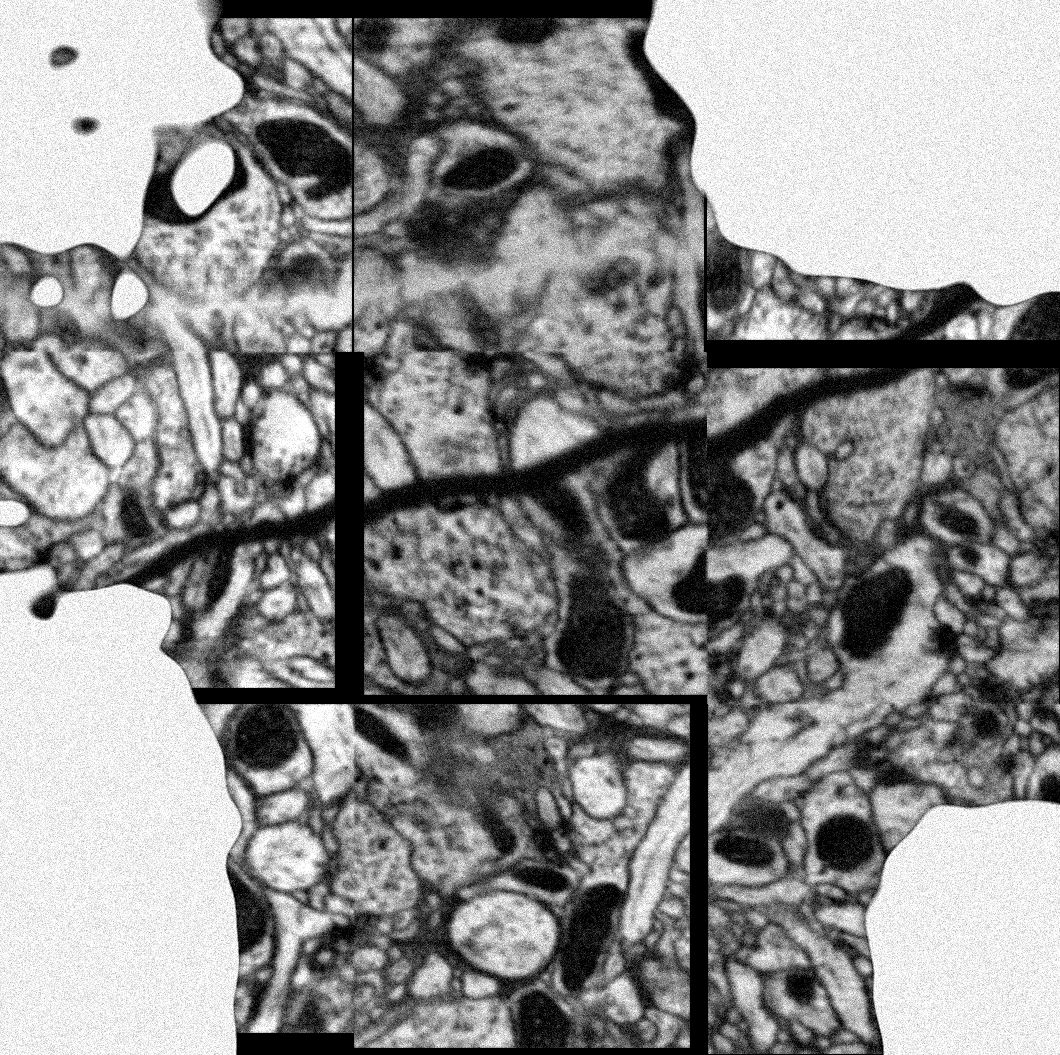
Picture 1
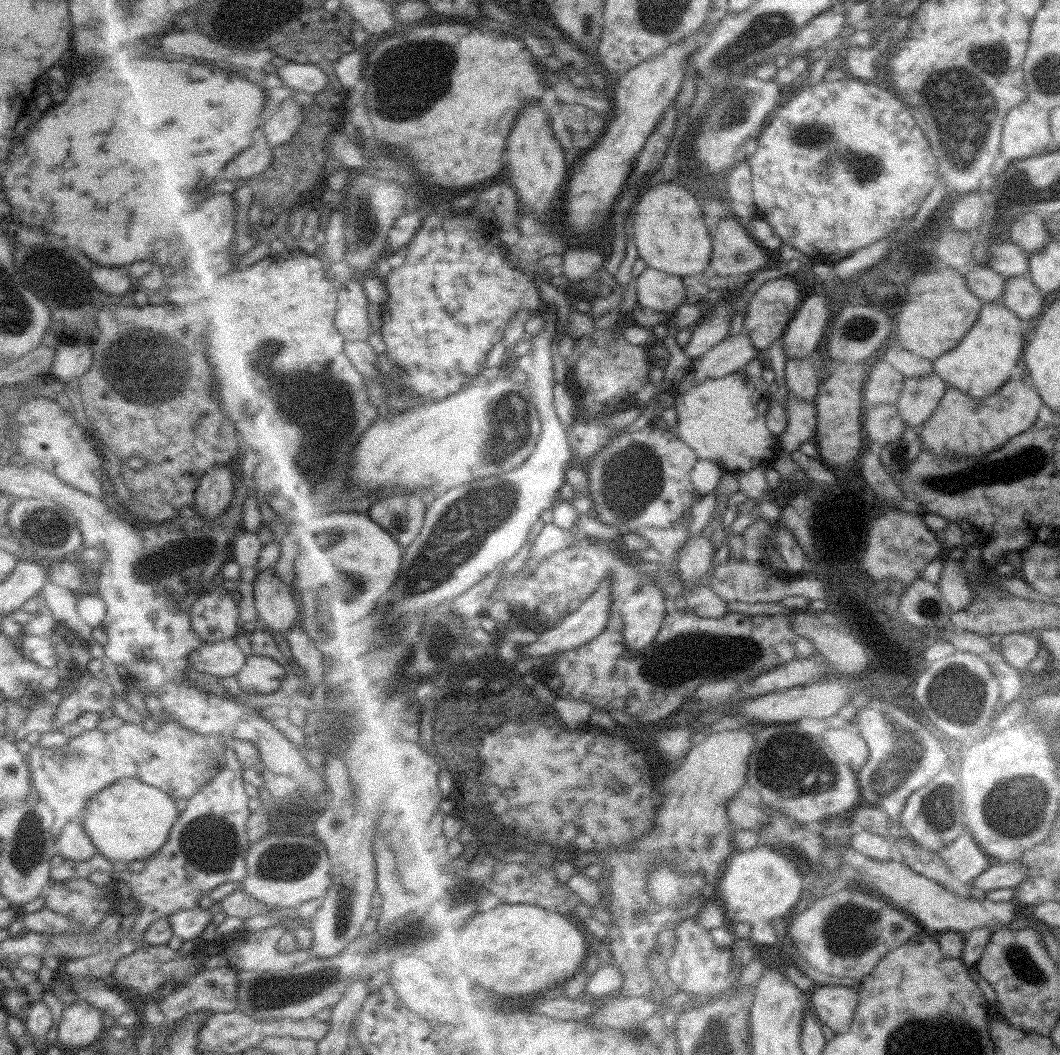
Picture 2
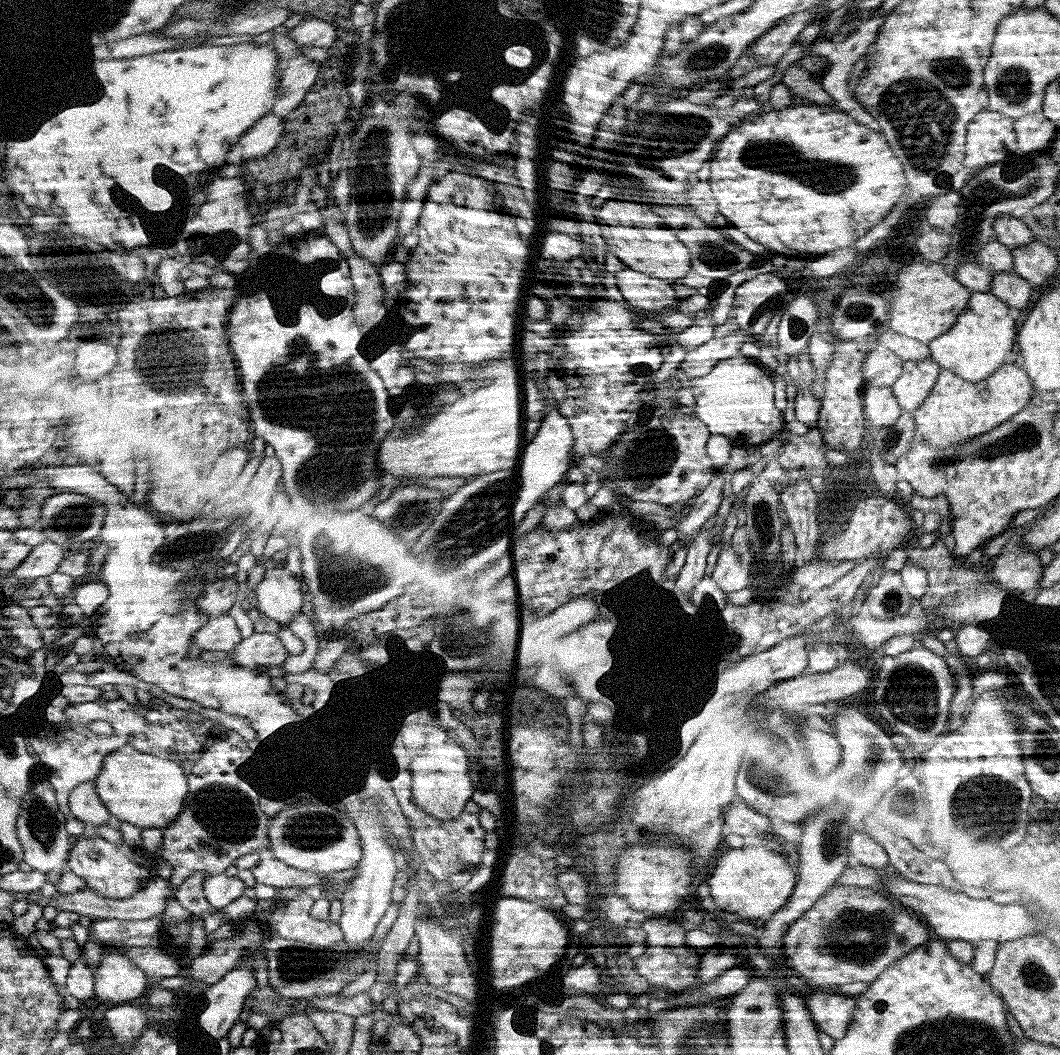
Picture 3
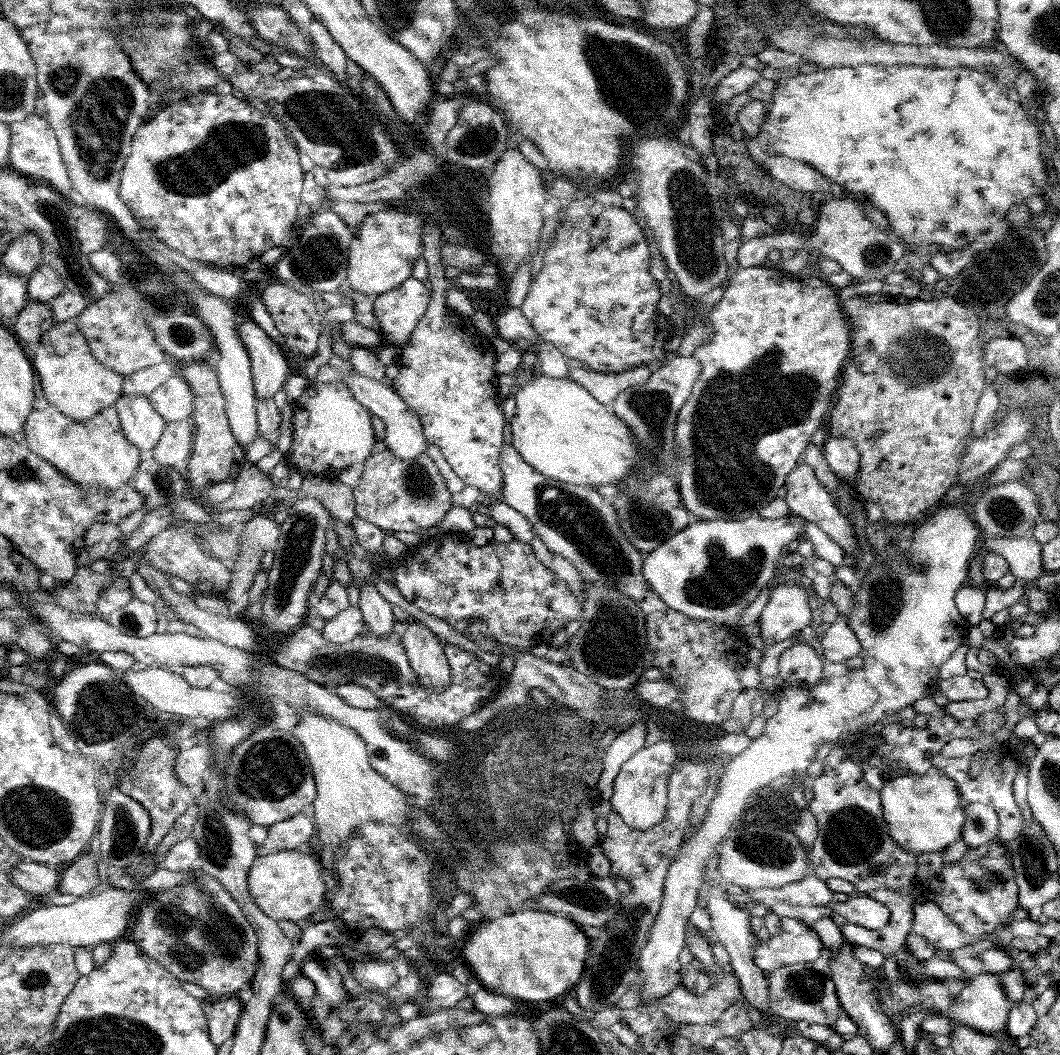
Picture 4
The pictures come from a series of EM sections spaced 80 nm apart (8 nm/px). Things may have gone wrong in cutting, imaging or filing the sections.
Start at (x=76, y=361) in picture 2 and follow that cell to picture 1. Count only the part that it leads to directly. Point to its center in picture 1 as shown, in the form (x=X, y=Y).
(x=961, y=334)

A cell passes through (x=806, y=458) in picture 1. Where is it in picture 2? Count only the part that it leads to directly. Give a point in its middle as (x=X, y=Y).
(x=215, y=496)

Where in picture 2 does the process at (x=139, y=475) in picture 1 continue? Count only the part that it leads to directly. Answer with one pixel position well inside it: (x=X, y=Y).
(x=882, y=424)

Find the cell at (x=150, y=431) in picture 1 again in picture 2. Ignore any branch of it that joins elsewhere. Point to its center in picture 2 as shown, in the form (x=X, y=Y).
(x=884, y=385)

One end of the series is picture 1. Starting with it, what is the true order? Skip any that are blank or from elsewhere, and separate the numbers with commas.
1, 4, 3, 2

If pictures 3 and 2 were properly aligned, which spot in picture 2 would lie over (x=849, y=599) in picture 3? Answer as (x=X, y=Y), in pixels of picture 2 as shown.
(x=876, y=610)

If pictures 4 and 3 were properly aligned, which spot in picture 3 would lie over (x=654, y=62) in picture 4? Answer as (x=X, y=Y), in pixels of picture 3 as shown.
(x=407, y=8)

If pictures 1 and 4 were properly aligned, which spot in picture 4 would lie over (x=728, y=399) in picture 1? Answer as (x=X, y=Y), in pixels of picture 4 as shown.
(x=721, y=334)

